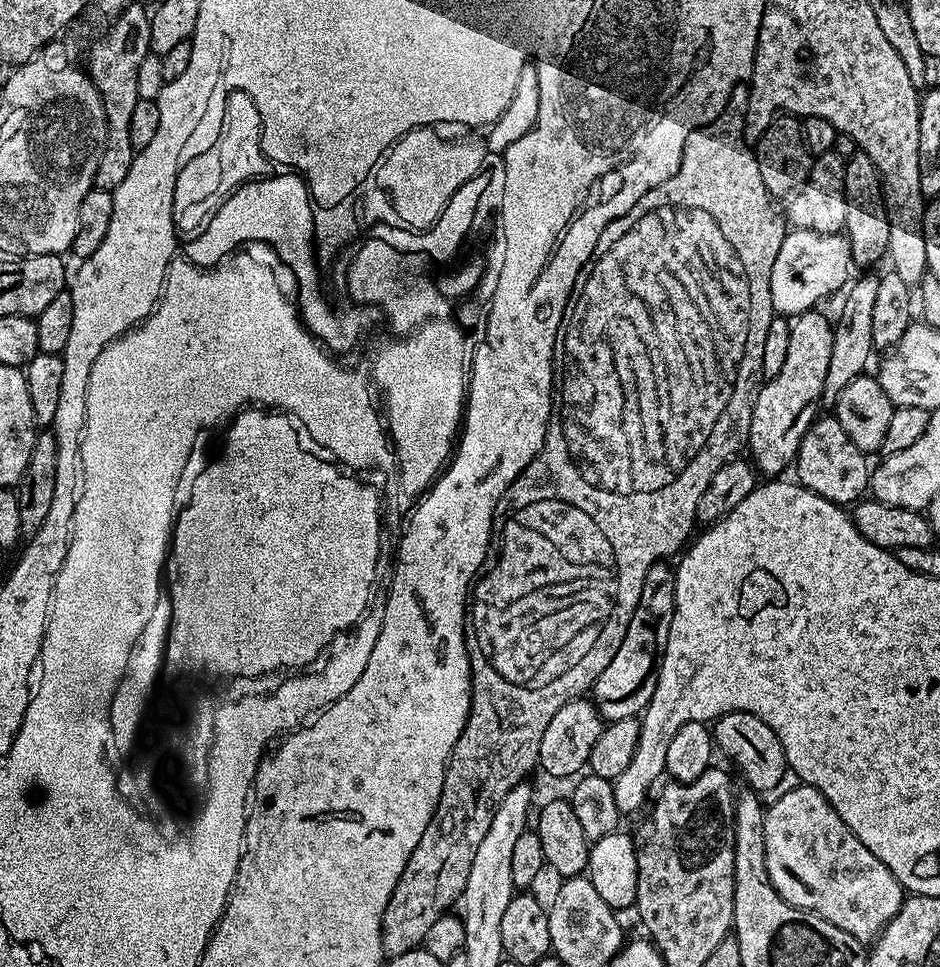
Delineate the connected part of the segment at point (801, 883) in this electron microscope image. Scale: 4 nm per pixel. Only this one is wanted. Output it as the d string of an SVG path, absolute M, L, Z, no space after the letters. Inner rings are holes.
M799 787L781 791L764 813L770 882L790 906L813 912L862 942L875 941L904 905L906 889L881 860L870 854L819 790Z

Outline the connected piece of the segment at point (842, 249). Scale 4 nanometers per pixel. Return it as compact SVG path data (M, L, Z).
M805 228L785 231L778 258L774 258L774 270L770 270L772 307L784 318L795 318L803 312L811 312L819 305L816 304L819 300L834 295L836 291L839 293L849 283L848 271L853 271L853 268L847 235Z

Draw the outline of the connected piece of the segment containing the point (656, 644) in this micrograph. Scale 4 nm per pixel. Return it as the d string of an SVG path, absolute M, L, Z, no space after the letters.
M657 561L647 571L642 596L627 627L626 637L610 665L593 684L592 698L601 717L608 722L634 718L649 704L657 685L657 674L669 641L670 622L676 604L676 579L673 569L665 561Z

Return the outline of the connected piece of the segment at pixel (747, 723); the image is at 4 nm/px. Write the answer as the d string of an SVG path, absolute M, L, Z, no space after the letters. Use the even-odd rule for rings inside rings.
M746 711L727 712L714 722L714 742L719 751L721 749L724 755L735 762L751 791L765 794L774 789L777 791L782 786L780 784L788 774L785 751L778 736L764 719Z

